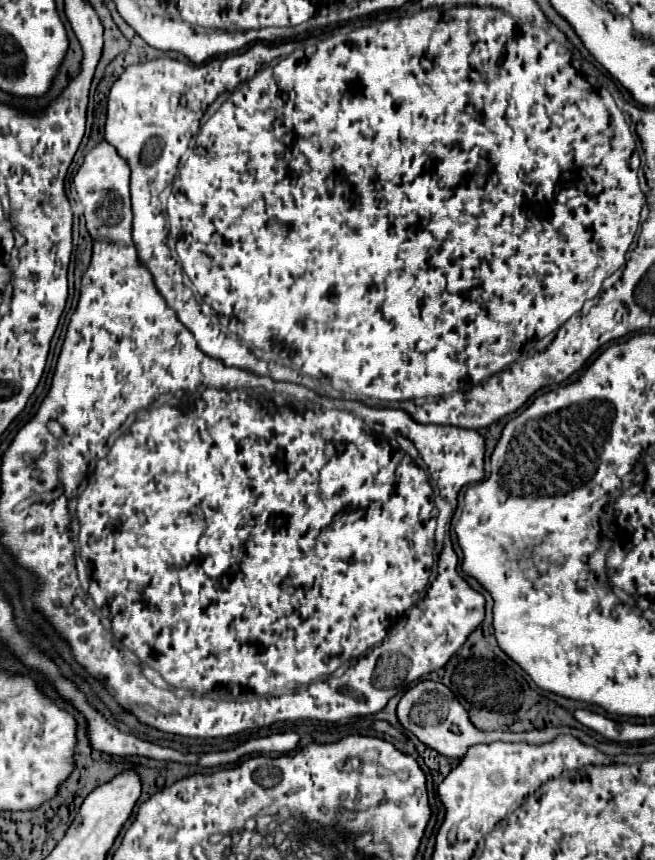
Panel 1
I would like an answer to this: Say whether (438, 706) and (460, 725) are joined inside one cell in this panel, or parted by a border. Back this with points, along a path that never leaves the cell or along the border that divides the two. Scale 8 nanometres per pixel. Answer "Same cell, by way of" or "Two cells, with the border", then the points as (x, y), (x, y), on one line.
Same cell, by way of (453, 706)

